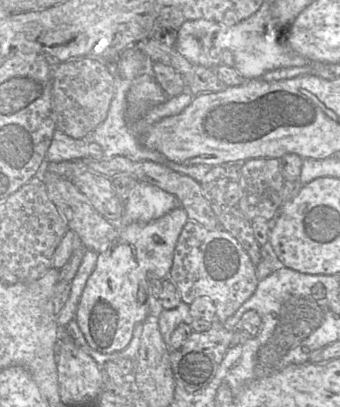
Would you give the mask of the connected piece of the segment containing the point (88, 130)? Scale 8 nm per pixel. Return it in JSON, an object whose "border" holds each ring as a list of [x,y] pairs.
{"border":[[[84,57],[52,66],[52,111],[55,126],[71,138],[88,137],[105,120],[113,94],[113,67],[100,58]]]}

